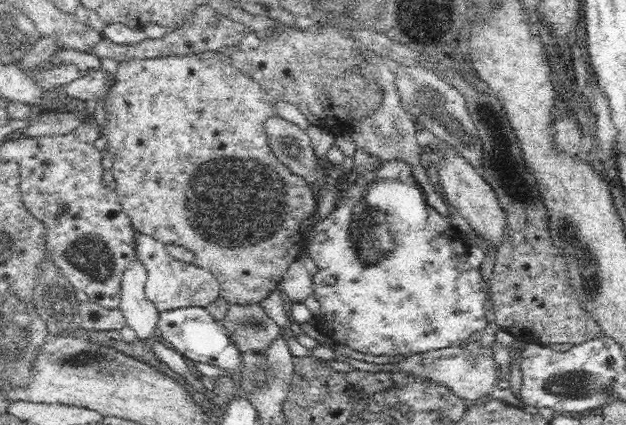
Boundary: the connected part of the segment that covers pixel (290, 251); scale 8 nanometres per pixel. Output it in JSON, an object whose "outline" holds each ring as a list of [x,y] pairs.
{"outline":[[[225,50],[203,52],[183,57],[158,57],[142,60],[132,57],[118,65],[115,82],[104,97],[106,121],[101,136],[106,138],[107,150],[113,155],[111,173],[114,177],[113,188],[117,191],[122,209],[128,214],[135,231],[151,235],[164,244],[174,244],[194,252],[198,266],[209,269],[216,277],[221,288],[221,297],[228,304],[260,304],[272,291],[280,289],[284,272],[299,258],[305,247],[306,237],[301,234],[301,225],[316,214],[317,200],[306,179],[292,173],[273,153],[264,130],[265,121],[276,114],[274,103],[265,96],[262,86],[244,72],[230,64]]]}

